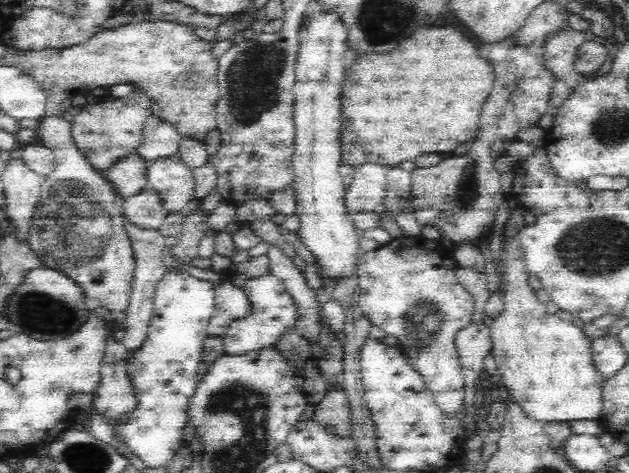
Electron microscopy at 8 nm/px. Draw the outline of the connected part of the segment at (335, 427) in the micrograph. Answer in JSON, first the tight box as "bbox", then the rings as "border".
{"bbox":[312,386,352,438],"border":[[[327,386],[325,397],[315,405],[312,419],[326,423],[328,429],[338,437],[352,438],[351,411],[344,389]]]}

